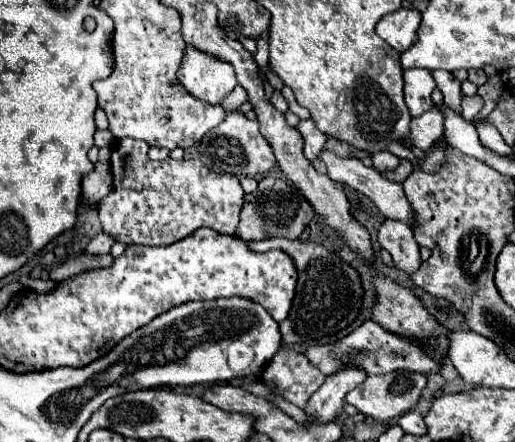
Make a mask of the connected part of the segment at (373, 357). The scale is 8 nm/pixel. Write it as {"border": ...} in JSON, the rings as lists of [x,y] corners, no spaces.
{"border":[[[375,321],[363,323],[353,333],[349,333],[347,337],[343,337],[333,345],[309,347],[305,355],[325,375],[331,375],[339,371],[339,367],[347,367],[347,365],[357,365],[365,369],[369,375],[381,375],[391,371],[417,371],[429,375],[429,373],[437,373],[437,369],[441,367],[441,363],[435,363],[435,359],[425,357],[423,347],[417,341],[411,341],[407,337],[395,337],[393,333],[387,333],[383,327],[379,327]]]}

